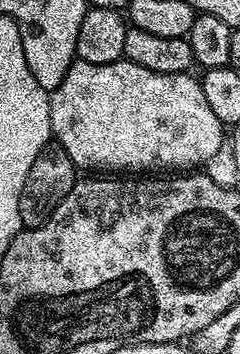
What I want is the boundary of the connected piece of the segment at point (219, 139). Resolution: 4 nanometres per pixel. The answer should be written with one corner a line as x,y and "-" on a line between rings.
75,59
68,67
68,75
64,75
64,79
60,79
60,87
56,87
50,93
50,131
53,140
65,151
68,159
72,159
72,163
79,170
109,171
114,175
121,174
121,169
190,171
195,167
205,166
206,161
212,159
212,155
216,155
216,151
220,151
220,147
224,143
224,127
220,123
220,119
216,119
215,113
212,112
212,107
208,107
208,103
204,99
202,82
197,76
194,77
190,73
157,73
156,71
148,71
148,67
140,67
136,63
125,59
113,61
112,63
88,63
87,61

